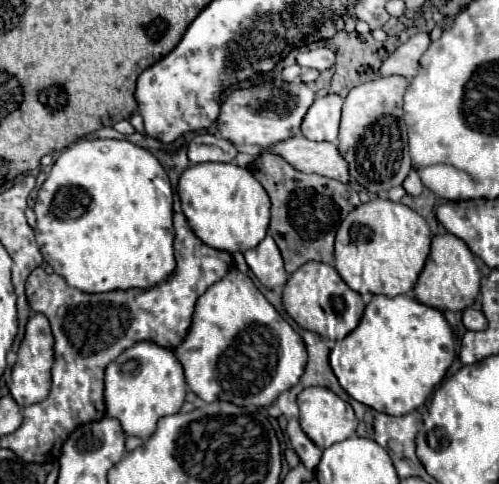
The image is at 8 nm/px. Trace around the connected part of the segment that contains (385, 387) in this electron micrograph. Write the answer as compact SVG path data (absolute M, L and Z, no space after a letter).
M373 295L369 305L365 307L357 329L351 331L345 339L337 341L329 355L331 368L341 387L355 401L387 415L407 415L425 405L427 397L445 377L445 371L451 367L453 359L455 359L455 335L445 315L439 309L419 303L415 297L409 295L397 295L397 297Z

